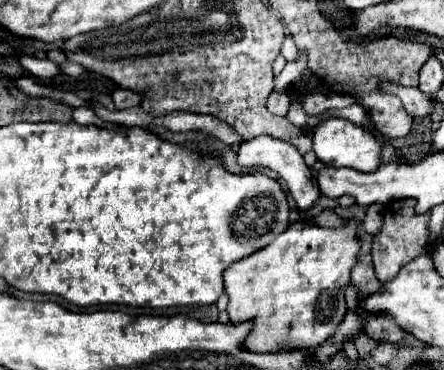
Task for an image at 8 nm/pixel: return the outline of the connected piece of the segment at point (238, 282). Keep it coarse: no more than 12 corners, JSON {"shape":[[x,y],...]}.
{"shape":[[356,220],[290,224],[224,270],[248,352],[314,350],[346,314]]}

